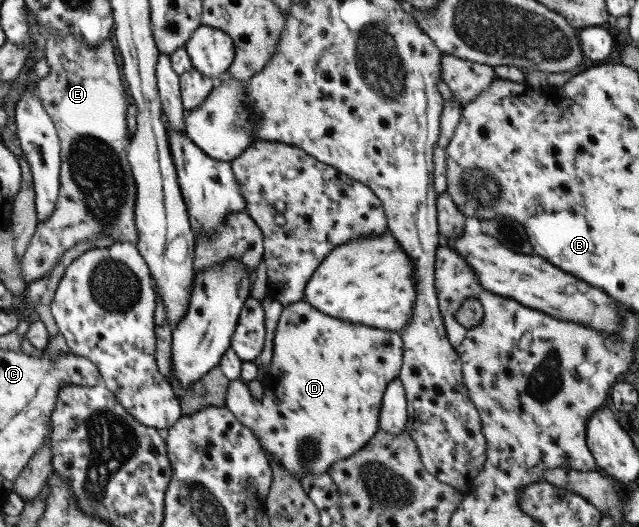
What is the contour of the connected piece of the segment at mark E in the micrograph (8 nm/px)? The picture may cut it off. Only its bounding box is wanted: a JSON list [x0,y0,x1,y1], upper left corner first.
[20,32,137,282]

